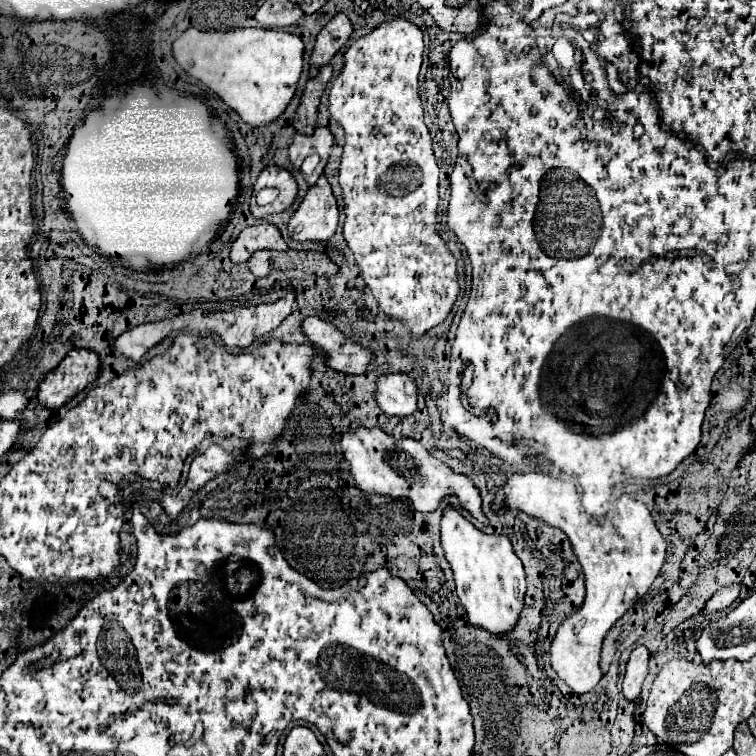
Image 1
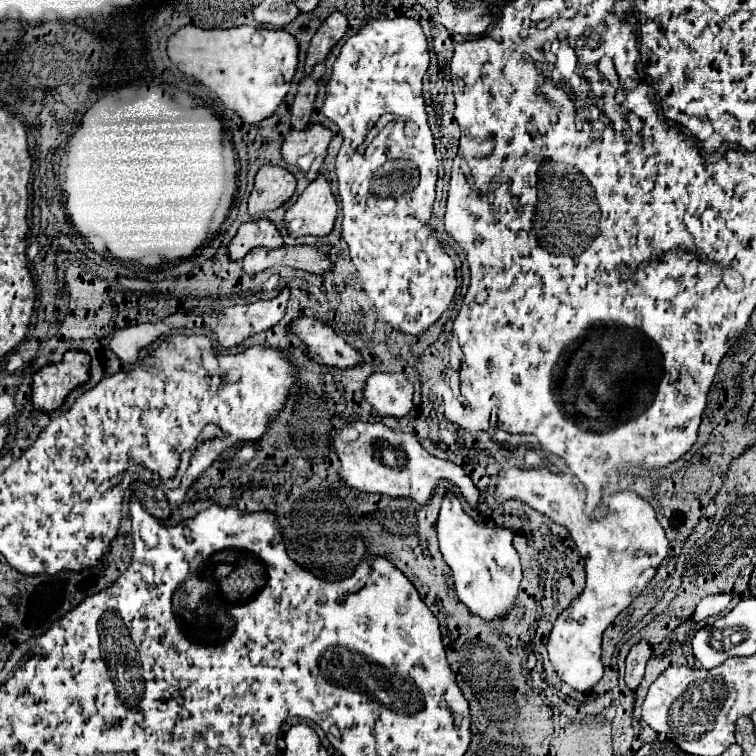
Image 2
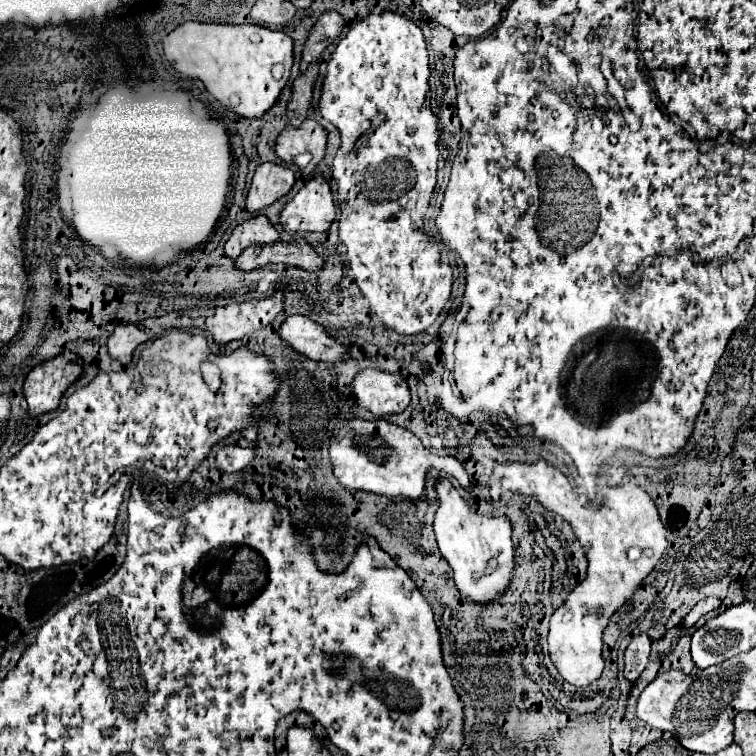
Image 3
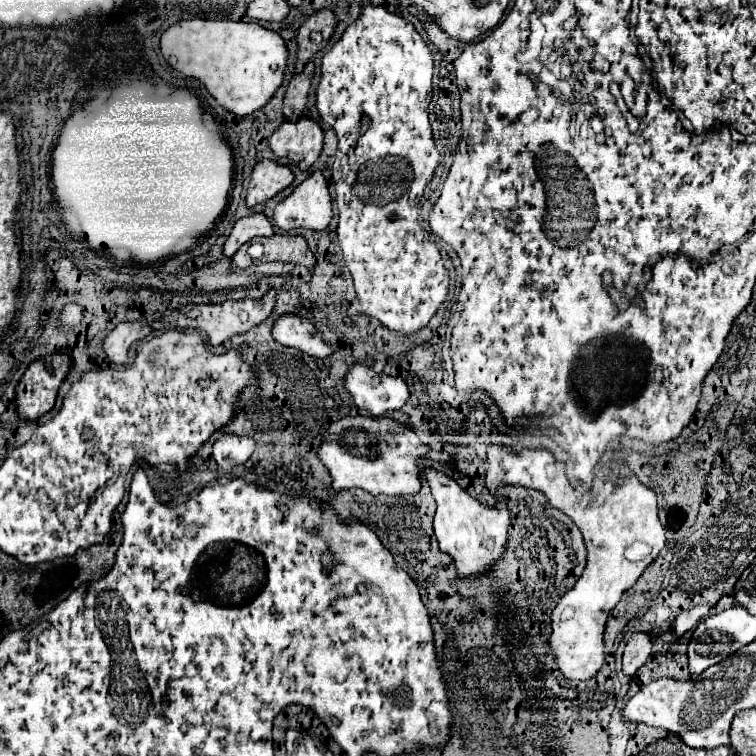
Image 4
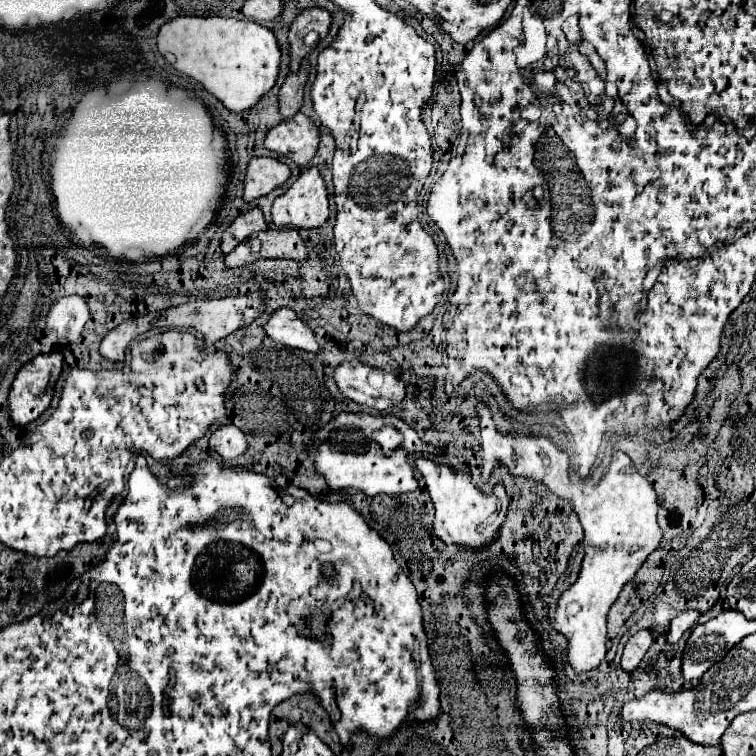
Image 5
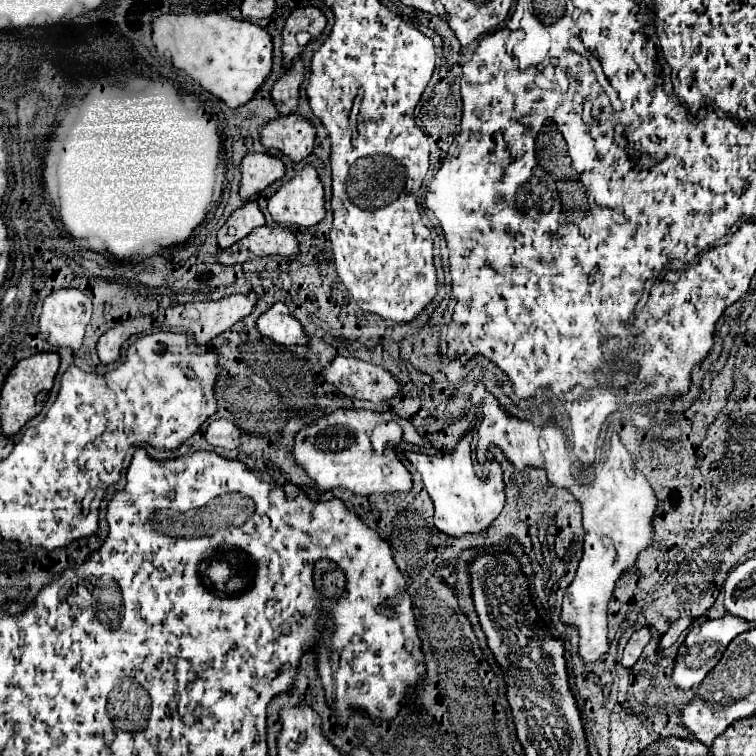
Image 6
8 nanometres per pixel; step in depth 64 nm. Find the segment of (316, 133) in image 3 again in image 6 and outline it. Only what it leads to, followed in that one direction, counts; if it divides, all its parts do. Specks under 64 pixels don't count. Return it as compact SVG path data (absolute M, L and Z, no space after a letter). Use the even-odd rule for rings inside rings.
M300 114L276 118L262 128L260 142L264 148L276 148L292 162L302 162L312 154L316 128Z

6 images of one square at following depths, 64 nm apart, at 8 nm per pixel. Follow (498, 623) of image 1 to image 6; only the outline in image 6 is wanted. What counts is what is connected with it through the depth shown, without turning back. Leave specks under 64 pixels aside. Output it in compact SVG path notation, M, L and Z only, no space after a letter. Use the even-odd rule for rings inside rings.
M472 434L464 436L452 454L442 454L442 456L426 456L420 452L406 452L406 458L420 472L424 486L434 502L436 530L450 536L450 538L460 538L464 534L484 532L498 518L498 514L504 508L502 470L496 462L492 462L490 476L486 480L478 478L474 472L472 456L470 456L470 440L472 440Z

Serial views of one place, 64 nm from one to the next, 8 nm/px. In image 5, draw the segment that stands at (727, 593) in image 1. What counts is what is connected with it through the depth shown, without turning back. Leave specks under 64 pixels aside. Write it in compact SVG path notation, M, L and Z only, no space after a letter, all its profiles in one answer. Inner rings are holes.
M686 610L686 612L678 614L678 616L672 620L672 624L670 624L668 640L670 640L670 642L678 642L678 640L682 638L682 634L696 624L698 618L700 618L700 612L698 612L698 610Z

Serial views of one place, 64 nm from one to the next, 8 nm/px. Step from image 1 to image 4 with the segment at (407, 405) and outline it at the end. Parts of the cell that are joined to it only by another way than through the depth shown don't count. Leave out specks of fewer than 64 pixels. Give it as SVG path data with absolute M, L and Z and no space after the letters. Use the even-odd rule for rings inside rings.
M356 364L348 370L344 388L352 394L358 408L368 410L372 416L400 410L408 402L408 386L402 376L376 374L370 366Z

